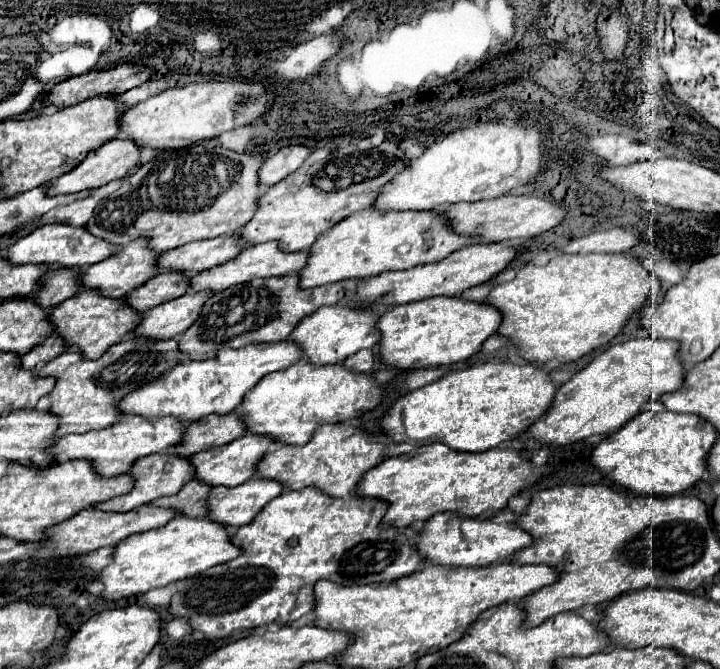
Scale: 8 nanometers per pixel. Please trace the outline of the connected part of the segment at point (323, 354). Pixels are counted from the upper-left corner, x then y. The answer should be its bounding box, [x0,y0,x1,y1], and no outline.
[289,306,379,364]

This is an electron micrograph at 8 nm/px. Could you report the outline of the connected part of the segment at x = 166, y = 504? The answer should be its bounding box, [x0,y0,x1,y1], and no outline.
[153,480,211,518]

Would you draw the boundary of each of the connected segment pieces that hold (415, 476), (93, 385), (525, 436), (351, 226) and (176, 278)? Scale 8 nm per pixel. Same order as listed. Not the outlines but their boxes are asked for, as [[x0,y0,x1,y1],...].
[[355,444,549,526],[35,340,181,438],[517,338,685,446],[301,208,473,288],[125,272,189,314]]

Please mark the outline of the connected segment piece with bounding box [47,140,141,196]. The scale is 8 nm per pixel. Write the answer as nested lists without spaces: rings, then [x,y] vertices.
[[[111,140],[111,142],[105,142],[97,150],[89,152],[85,156],[85,160],[75,170],[71,170],[71,172],[59,176],[57,180],[53,180],[49,184],[49,188],[47,188],[47,192],[49,192],[49,196],[75,194],[75,192],[83,192],[83,190],[95,190],[95,188],[111,182],[111,180],[117,180],[117,178],[125,178],[139,166],[139,154],[141,154],[141,150],[131,140]]]

